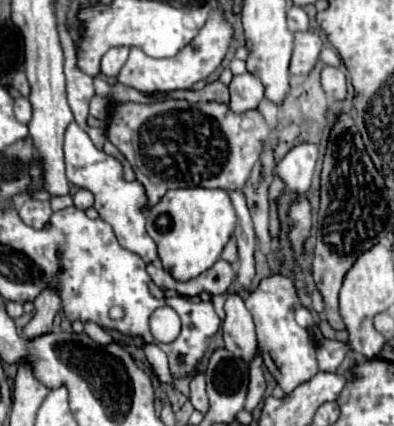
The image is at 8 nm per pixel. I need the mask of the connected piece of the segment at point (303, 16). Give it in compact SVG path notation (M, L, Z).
M293 5L293 7L287 11L287 27L289 27L293 33L297 33L297 31L307 31L307 29L309 29L309 17L307 17L307 13L305 13L301 7Z

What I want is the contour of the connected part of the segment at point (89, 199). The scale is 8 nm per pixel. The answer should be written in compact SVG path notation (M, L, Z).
M79 189L75 195L73 195L73 201L75 201L75 207L77 209L89 209L93 207L93 195L87 191L87 189Z

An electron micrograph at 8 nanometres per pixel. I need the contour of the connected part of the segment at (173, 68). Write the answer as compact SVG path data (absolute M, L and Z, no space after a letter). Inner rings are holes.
M217 13L211 19L207 19L207 23L201 27L199 35L185 49L181 49L175 57L153 59L153 57L145 55L141 49L133 47L125 67L117 75L117 81L121 85L133 87L133 89L137 89L141 93L161 93L161 91L191 89L195 83L199 83L201 79L207 79L219 67L219 63L223 61L223 57L227 53L231 37L233 37L231 25L225 21L223 13Z

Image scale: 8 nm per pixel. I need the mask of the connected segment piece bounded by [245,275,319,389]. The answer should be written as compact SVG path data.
M273 275L269 279L263 279L259 287L245 297L245 305L251 311L253 321L257 325L257 341L265 367L275 377L281 389L295 389L297 385L307 383L319 371L315 361L315 343L309 339L307 329L295 323L293 317L295 303L297 303L297 293L293 279L283 275Z

